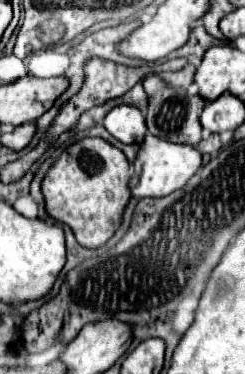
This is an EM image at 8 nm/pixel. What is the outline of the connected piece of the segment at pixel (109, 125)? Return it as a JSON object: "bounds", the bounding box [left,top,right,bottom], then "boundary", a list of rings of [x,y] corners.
{"bounds":[103,106,147,144],"boundary":[[[115,106],[105,116],[103,126],[123,144],[141,144],[147,134],[145,118],[135,106]]]}

